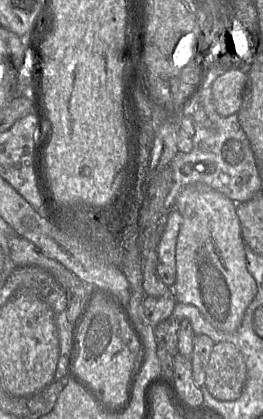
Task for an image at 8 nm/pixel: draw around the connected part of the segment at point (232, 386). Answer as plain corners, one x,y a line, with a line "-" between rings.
230,341
215,343
206,368
204,386
221,401
233,401
240,397
247,376
243,356

